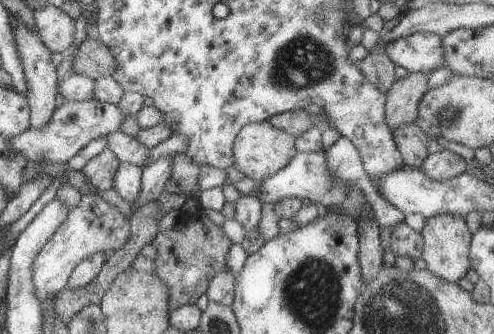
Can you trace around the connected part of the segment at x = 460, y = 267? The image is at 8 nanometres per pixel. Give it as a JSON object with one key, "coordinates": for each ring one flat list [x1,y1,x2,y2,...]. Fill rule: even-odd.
{"coordinates":[[450,214,433,215,425,218,424,227,420,232,423,237,421,258,426,263,428,271,449,282,457,282,466,275,466,271,470,268,471,231,468,231,464,217]]}

